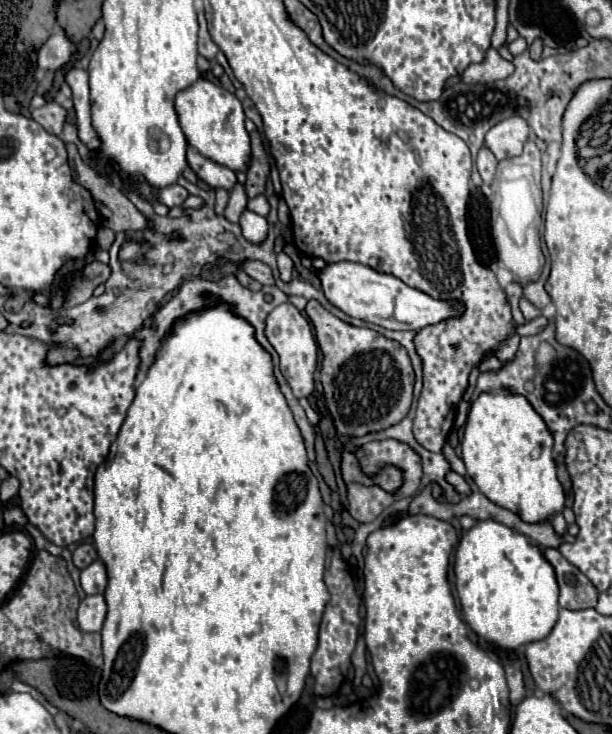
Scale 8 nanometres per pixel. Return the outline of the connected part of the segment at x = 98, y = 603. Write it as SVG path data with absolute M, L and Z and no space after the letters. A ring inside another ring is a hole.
M103 595L85 597L79 605L79 611L77 611L79 629L85 633L101 631L103 621L105 621L105 613L107 613L107 605L105 605Z

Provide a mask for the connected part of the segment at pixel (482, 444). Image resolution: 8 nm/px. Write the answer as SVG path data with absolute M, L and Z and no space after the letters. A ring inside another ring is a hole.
M507 391L479 395L477 401L471 405L461 447L467 475L471 477L475 487L499 507L513 511L525 523L543 523L563 511L565 495L561 483L557 481L557 465L553 459L553 435L525 397L509 395Z

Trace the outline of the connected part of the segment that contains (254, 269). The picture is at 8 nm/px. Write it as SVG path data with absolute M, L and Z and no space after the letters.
M245 259L241 263L241 269L255 281L259 281L261 285L273 285L273 275L271 275L271 269L261 263L261 261L255 261L255 259Z

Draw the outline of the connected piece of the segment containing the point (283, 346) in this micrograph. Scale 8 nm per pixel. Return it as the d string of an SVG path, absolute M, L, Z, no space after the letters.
M281 303L275 307L267 319L265 319L265 337L273 345L273 349L279 355L279 369L287 383L293 389L295 397L309 397L311 391L315 389L315 367L317 367L317 343L311 333L311 325L307 317L299 309L295 309L291 303Z

